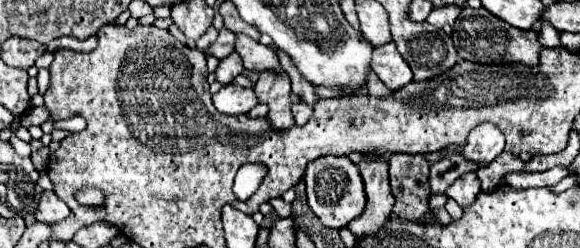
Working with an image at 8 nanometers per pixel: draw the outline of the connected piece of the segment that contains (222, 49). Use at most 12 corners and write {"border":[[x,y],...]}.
{"border":[[221,29],[205,55],[225,59],[233,53],[235,35]]}

